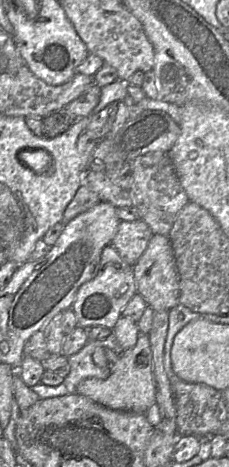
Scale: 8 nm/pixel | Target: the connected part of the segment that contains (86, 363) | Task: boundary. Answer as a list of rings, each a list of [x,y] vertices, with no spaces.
[[[89,340],[76,354],[68,356],[69,374],[64,377],[64,384],[70,393],[76,393],[80,382],[87,378],[106,379],[111,375],[109,368],[101,368],[93,360],[96,347],[103,347],[104,340]]]

